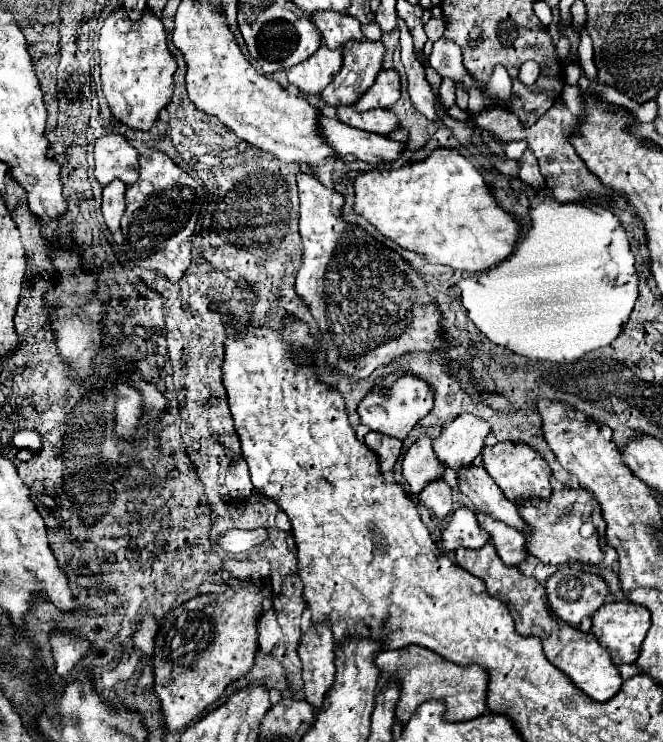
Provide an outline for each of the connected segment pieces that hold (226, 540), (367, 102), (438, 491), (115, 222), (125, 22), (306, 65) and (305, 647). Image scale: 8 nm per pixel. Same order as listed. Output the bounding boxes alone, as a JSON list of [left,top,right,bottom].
[[217,528,267,552],[353,70,399,110],[417,480,451,522],[103,180,127,234],[99,8,177,130],[287,46,343,94],[299,624,335,710]]

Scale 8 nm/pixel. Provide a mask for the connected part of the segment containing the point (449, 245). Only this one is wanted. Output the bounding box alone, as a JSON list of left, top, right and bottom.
[355,148,521,272]

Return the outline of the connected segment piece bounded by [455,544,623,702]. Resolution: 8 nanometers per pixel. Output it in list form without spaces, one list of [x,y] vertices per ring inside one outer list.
[[[485,544],[481,550],[457,548],[455,558],[457,558],[457,564],[463,570],[471,572],[473,576],[477,576],[477,578],[481,578],[485,582],[487,592],[491,596],[497,596],[501,602],[507,602],[509,606],[513,606],[517,610],[519,616],[513,616],[517,634],[521,634],[521,636],[539,636],[541,642],[543,642],[543,654],[547,656],[547,660],[555,668],[561,668],[561,672],[569,680],[573,680],[573,684],[583,694],[587,694],[591,700],[607,702],[609,698],[613,698],[619,692],[623,680],[619,676],[617,666],[611,662],[609,652],[597,644],[597,640],[595,640],[595,636],[591,632],[585,634],[585,632],[569,626],[563,620],[557,622],[557,618],[553,616],[553,612],[547,606],[545,590],[535,578],[527,578],[515,566],[505,566],[501,562],[499,554],[495,552],[493,544]]]

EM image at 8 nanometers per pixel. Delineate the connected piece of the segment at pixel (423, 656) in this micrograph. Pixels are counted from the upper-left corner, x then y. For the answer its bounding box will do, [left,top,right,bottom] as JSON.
[375,646,487,726]

